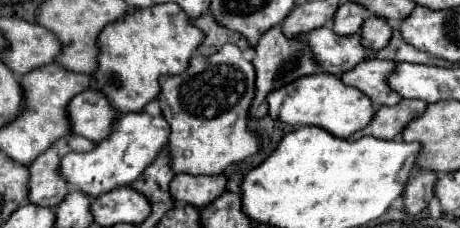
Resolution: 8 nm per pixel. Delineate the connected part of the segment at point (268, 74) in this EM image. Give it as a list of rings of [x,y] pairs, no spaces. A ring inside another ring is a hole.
[[[275,26],[273,30],[265,32],[259,40],[259,44],[255,46],[255,56],[253,56],[253,66],[257,72],[257,94],[253,100],[253,108],[251,108],[251,118],[259,120],[267,114],[265,106],[265,96],[281,86],[287,86],[289,82],[307,76],[307,74],[315,74],[317,72],[317,62],[313,62],[313,58],[309,58],[309,50],[305,50],[305,46],[301,46],[301,42],[297,42],[297,36],[293,38],[285,38],[285,34],[281,32],[281,26]]]

